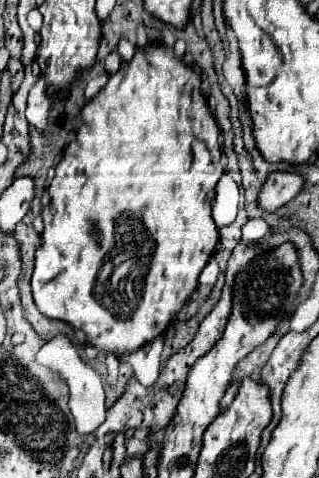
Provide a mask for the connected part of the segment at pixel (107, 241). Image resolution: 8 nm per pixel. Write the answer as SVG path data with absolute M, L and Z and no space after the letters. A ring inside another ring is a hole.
M163 43L139 47L129 63L123 63L119 71L109 73L109 81L105 83L105 87L97 93L97 97L93 97L83 107L81 121L83 125L77 129L75 139L69 145L65 145L63 157L55 167L55 177L51 179L47 187L51 203L43 209L45 229L41 233L41 245L35 251L35 269L31 277L33 299L35 299L37 309L43 315L71 323L75 329L83 329L87 335L87 341L95 345L97 349L101 349L103 353L125 355L165 331L165 327L171 323L171 317L185 305L185 301L197 287L197 277L213 255L219 235L217 235L217 225L211 217L211 203L215 199L215 185L219 177L223 175L223 165L221 165L223 153L221 153L221 143L219 143L221 131L209 109L207 97L201 91L201 73L197 71L195 65L189 65L183 59L175 57L173 47L167 47ZM133 257L135 257L135 263L133 263L135 283L125 283L123 279L129 275L129 271L127 267L119 267L119 265L125 261L131 263Z

